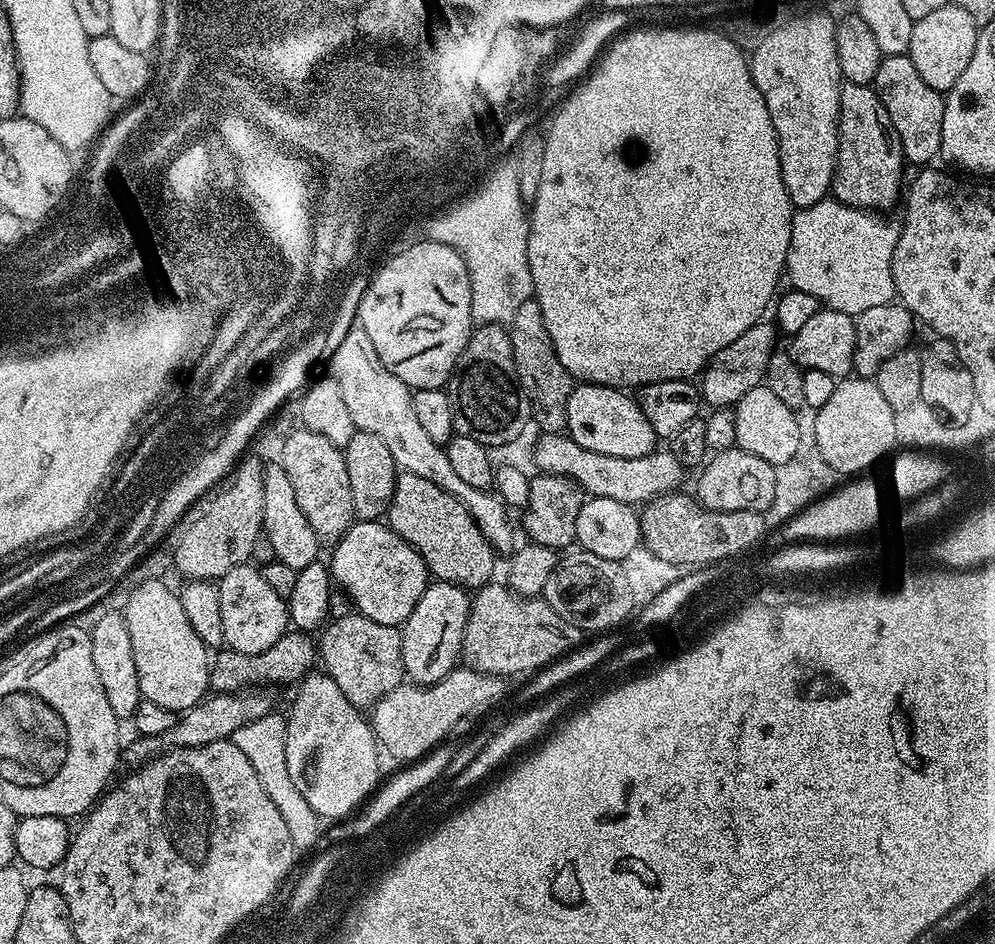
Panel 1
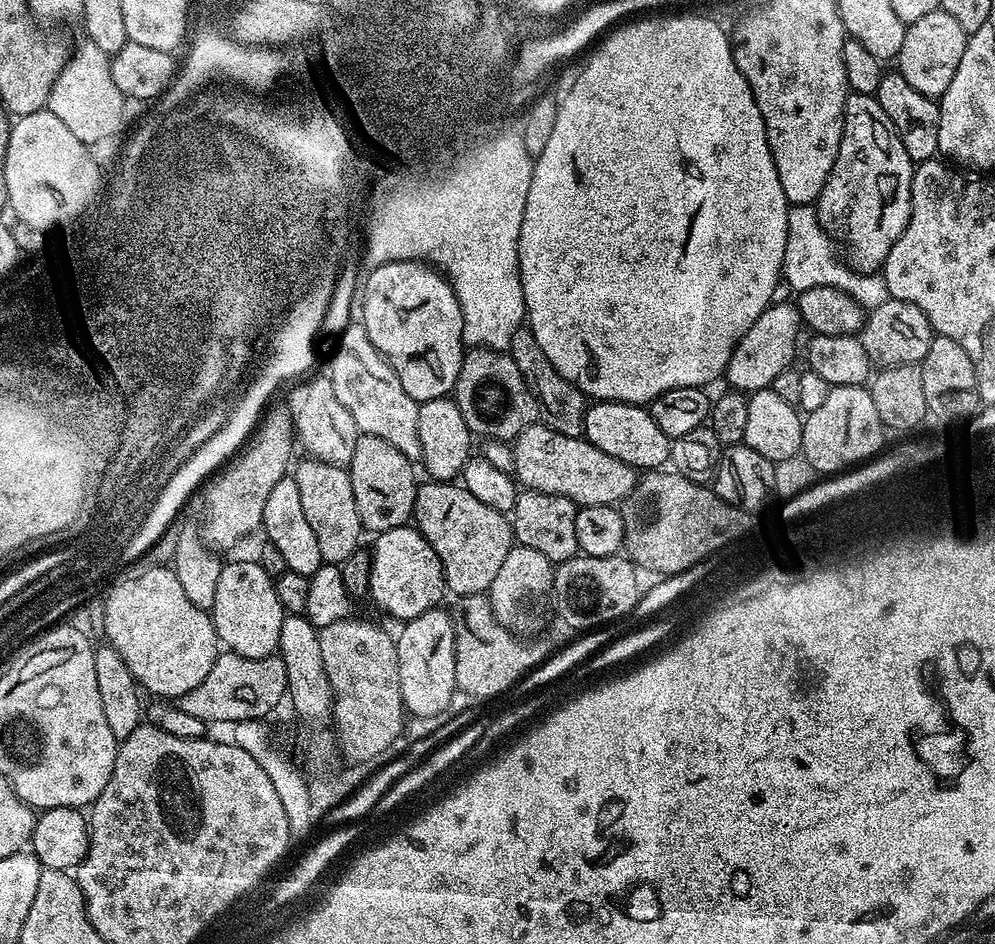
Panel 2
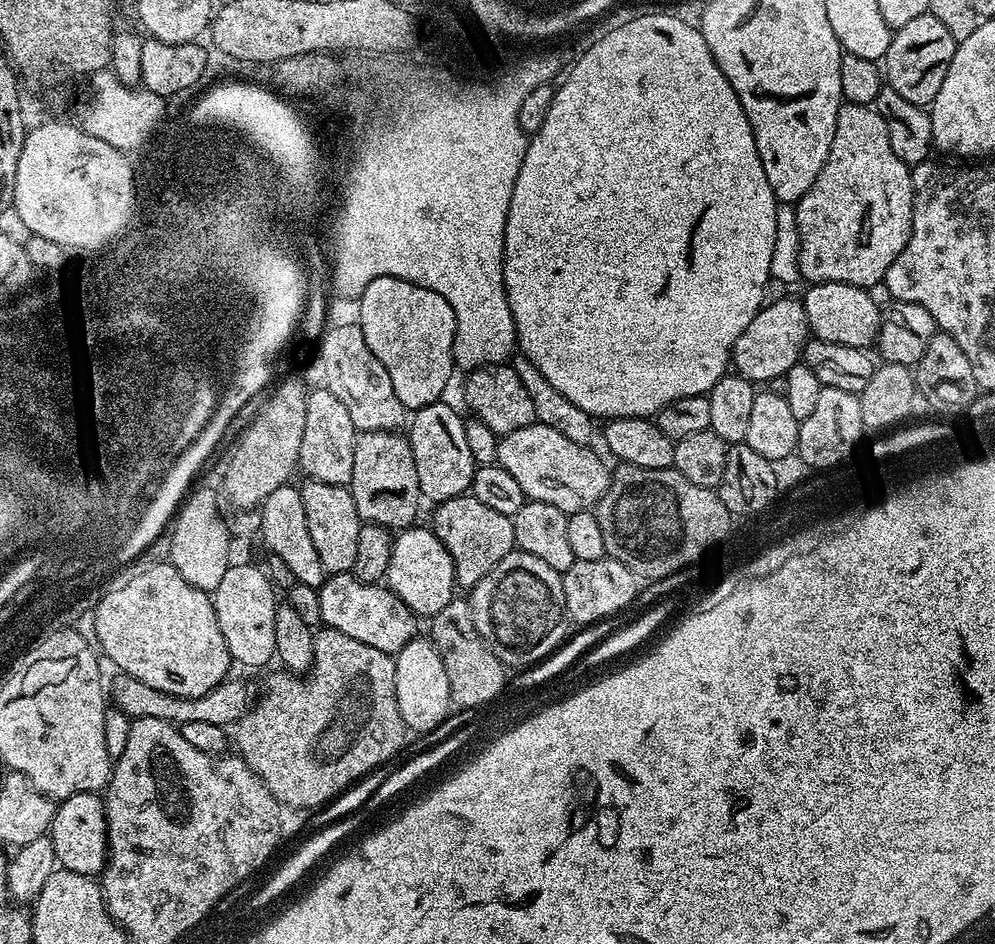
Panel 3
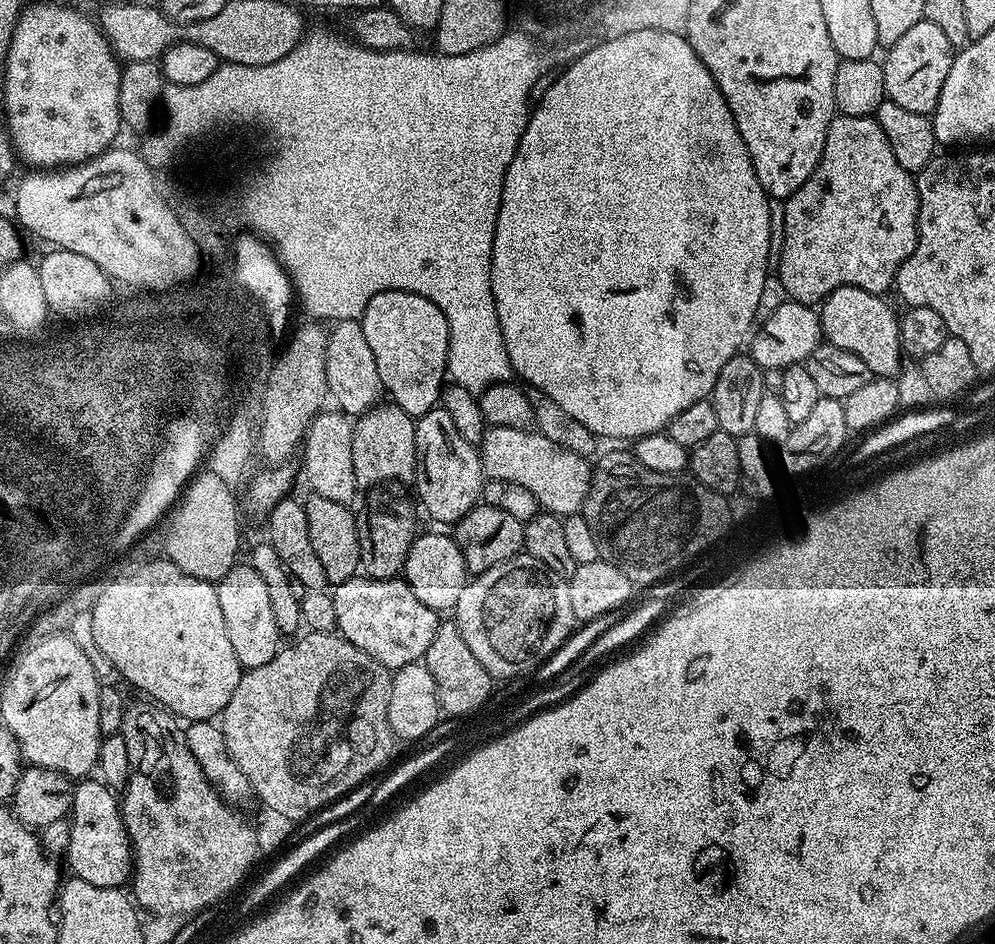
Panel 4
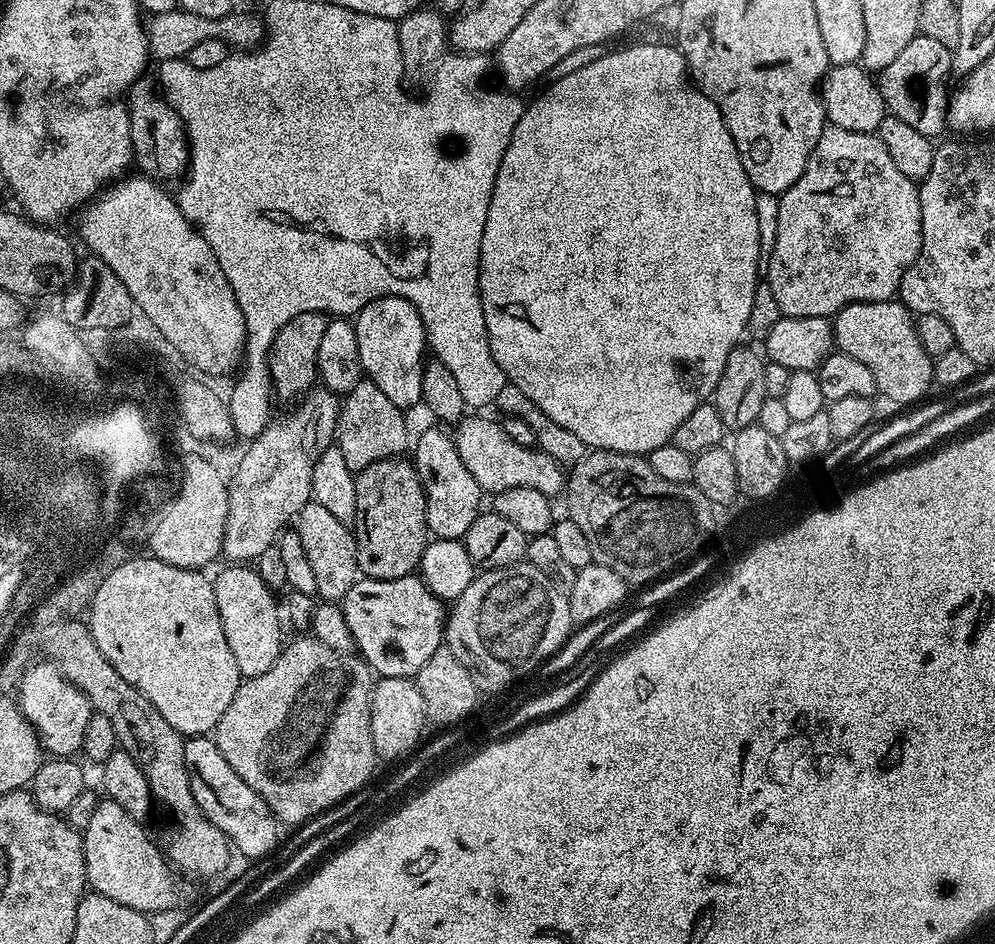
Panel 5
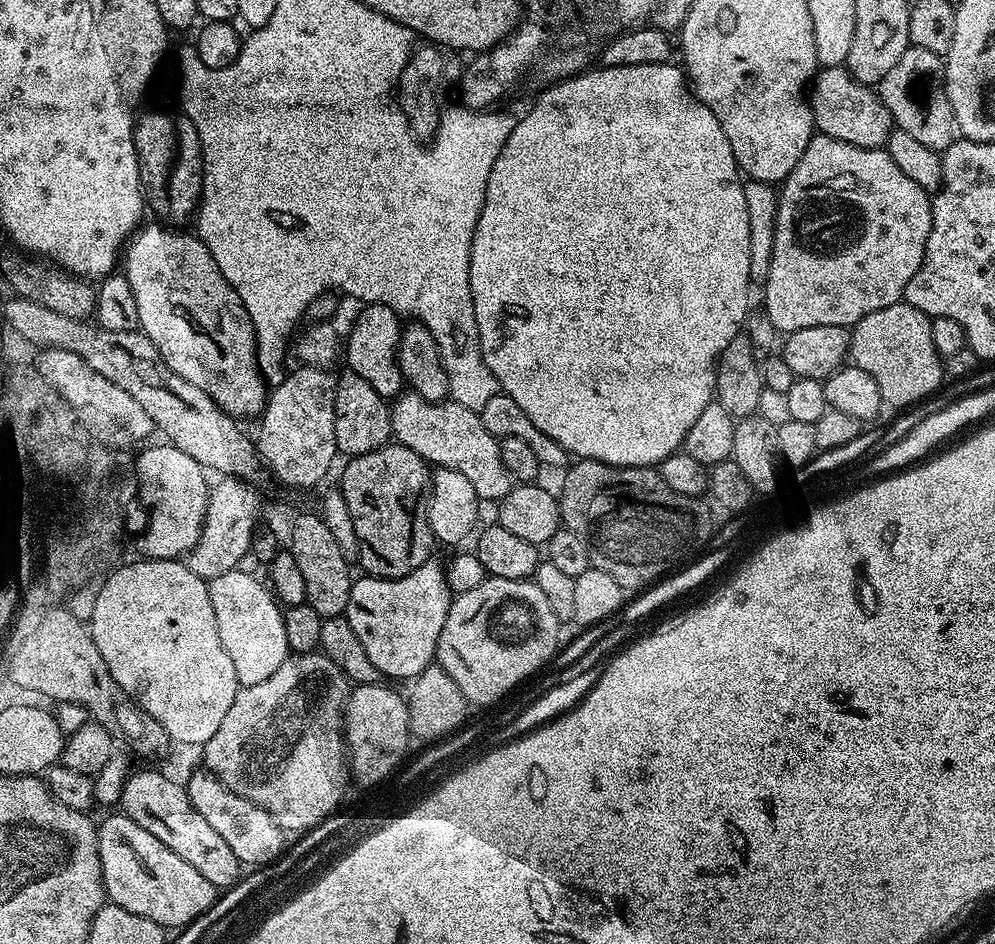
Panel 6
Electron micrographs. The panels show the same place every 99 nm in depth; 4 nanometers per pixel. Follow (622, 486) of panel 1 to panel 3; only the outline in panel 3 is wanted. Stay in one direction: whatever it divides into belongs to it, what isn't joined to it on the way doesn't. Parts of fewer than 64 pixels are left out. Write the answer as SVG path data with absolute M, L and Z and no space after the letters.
M537 422L506 434L500 440L496 463L522 486L527 499L550 502L550 506L558 506L558 510L569 514L587 512L604 497L612 480L610 468L592 450L589 445L570 442L558 430Z

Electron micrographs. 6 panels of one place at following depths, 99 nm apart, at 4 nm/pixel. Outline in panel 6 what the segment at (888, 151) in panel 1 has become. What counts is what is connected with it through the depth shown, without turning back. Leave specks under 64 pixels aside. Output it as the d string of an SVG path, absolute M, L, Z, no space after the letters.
M813 135L811 142L802 150L802 158L798 158L798 166L790 170L790 174L782 181L778 192L776 227L773 230L772 260L769 262L769 276L766 278L764 293L764 312L768 320L780 331L787 334L794 330L806 330L806 326L842 326L848 328L857 324L866 314L874 314L874 310L886 310L886 306L894 306L904 299L906 286L910 286L910 278L918 274L926 254L926 242L932 229L932 202L929 189L918 186L898 170L898 162L890 158L884 148L863 148L852 146L850 142L840 142L838 138Z

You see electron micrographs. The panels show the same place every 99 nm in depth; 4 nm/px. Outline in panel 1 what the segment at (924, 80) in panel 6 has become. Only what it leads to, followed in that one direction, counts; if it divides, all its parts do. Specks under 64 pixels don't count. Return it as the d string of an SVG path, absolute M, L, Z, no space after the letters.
M950 2L934 14L926 14L926 18L915 21L910 34L910 46L906 55L914 62L918 74L929 86L934 86L941 94L946 94L962 78L966 66L970 66L970 58L974 58L974 46L978 35L978 25L966 10L962 10Z

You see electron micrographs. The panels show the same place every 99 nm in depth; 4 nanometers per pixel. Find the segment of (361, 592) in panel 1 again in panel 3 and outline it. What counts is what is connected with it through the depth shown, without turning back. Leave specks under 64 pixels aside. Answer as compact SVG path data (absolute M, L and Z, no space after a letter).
M413 526L405 528L393 539L388 562L388 575L386 586L395 596L402 598L411 612L417 617L431 618L446 607L457 595L458 585L454 574L454 562L432 533L431 527Z

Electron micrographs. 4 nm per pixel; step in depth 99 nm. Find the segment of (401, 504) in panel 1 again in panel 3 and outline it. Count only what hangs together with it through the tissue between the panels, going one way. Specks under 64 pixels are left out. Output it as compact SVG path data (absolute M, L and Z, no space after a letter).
M471 494L455 496L449 500L441 500L435 505L432 512L432 521L430 527L432 533L446 546L450 558L454 562L454 574L456 575L457 585L461 589L470 590L506 554L510 554L516 548L516 539L514 538L514 526L512 518L506 514L498 514L498 510L493 510L490 506L478 502Z

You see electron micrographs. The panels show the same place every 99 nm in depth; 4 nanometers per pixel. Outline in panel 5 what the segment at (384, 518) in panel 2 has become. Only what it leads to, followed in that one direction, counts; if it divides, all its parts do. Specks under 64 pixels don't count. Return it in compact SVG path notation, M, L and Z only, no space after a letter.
M362 378L354 390L343 393L340 402L340 419L336 421L335 447L339 448L346 460L346 466L353 473L360 472L374 462L391 460L399 457L404 447L409 447L408 424L404 421L405 413L374 382Z

